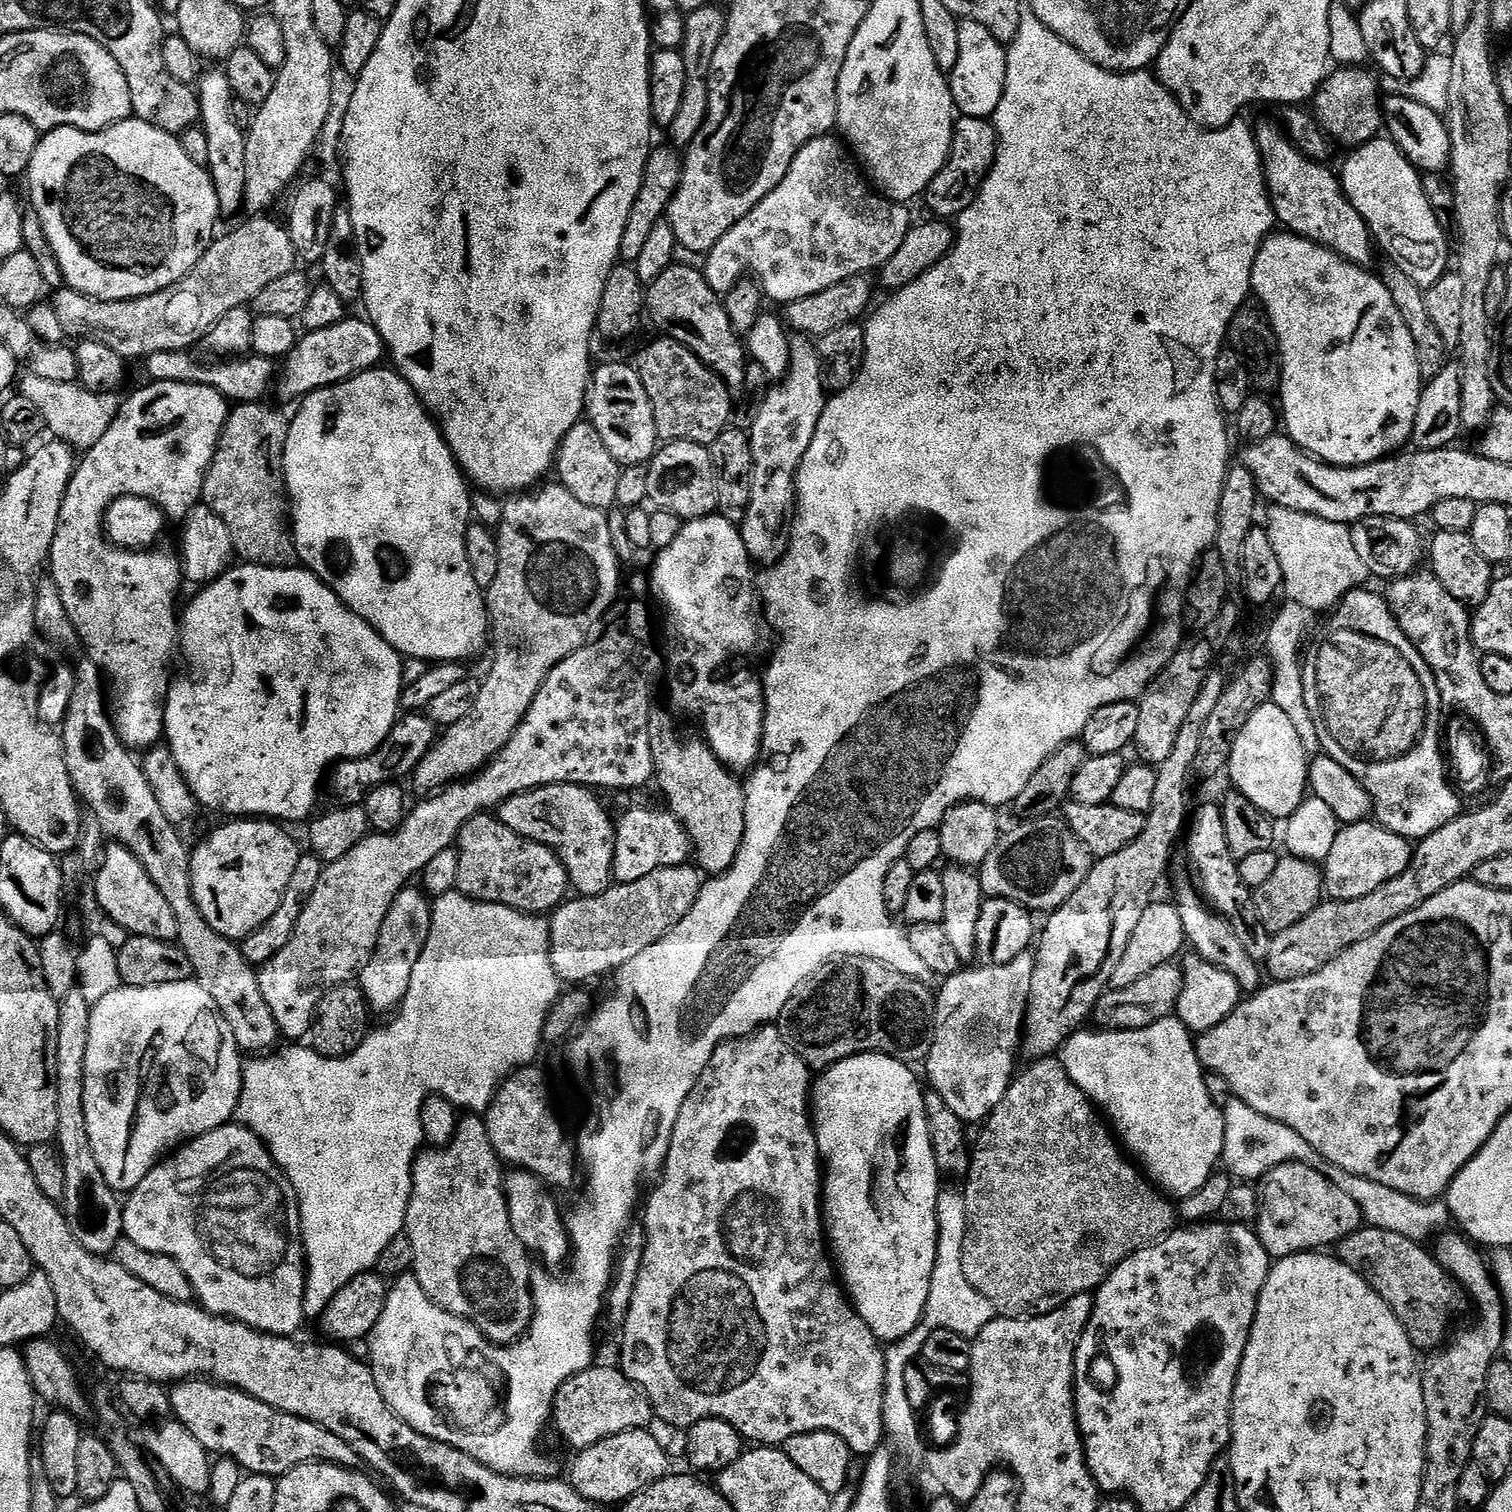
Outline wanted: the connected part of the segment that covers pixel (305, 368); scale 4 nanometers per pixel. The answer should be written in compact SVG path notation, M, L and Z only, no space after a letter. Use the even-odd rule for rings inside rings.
M345 318L338 326L326 326L326 330L304 332L297 339L294 350L283 361L274 384L277 392L284 400L299 402L311 392L328 388L332 384L341 384L359 372L369 372L385 359L384 339L378 334L375 326L367 319L352 320Z

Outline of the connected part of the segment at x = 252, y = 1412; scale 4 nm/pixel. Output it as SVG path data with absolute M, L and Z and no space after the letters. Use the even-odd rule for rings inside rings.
M193 1378L179 1381L171 1389L171 1393L172 1416L179 1420L182 1426L186 1426L186 1430L190 1430L190 1434L194 1434L198 1442L202 1442L209 1454L232 1459L245 1473L279 1478L303 1464L337 1464L340 1468L353 1470L361 1467L362 1461L354 1446L342 1442L338 1434L330 1434L330 1430L306 1418L274 1410L274 1406L266 1406L266 1402L258 1402L258 1398L248 1396L237 1388L230 1388L227 1384L218 1384L207 1378Z

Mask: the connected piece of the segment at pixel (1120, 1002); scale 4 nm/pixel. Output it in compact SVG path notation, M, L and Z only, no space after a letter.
M1179 963L1163 964L1150 970L1143 978L1138 978L1134 986L1126 986L1126 990L1109 990L1096 1003L1091 1019L1096 1020L1095 1027L1106 1032L1125 1032L1126 1030L1142 1030L1146 1026L1154 1026L1154 1022L1162 1022L1173 1015L1178 1006L1178 998L1182 994L1182 978L1184 969Z

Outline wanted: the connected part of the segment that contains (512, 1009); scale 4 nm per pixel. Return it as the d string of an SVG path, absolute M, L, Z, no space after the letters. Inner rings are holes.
M455 890L448 892L444 896L435 897L434 903L432 904L432 925L430 926L430 934L428 935L426 946L414 966L414 974L410 974L410 990L406 994L406 998L400 1003L398 1011L389 1019L393 1020L390 1021L385 1028L373 1027L371 1031L369 1031L366 1039L358 1046L358 1050L354 1050L349 1056L342 1056L338 1060L329 1060L327 1056L318 1054L310 1046L284 1046L288 1048L282 1049L283 1047L281 1047L275 1054L264 1054L259 1058L249 1059L252 1061L250 1061L249 1064L247 1061L247 1063L243 1065L244 1081L240 1084L240 1104L236 1107L236 1116L238 1117L239 1123L252 1131L252 1133L267 1146L268 1152L274 1158L274 1162L284 1171L285 1178L290 1182L290 1186L294 1186L296 1197L300 1200L300 1230L304 1234L304 1255L306 1257L306 1283L304 1285L305 1317L319 1318L326 1310L326 1306L334 1298L334 1294L338 1294L338 1290L342 1290L342 1286L346 1286L346 1282L350 1282L358 1274L375 1269L376 1263L378 1262L378 1254L382 1254L382 1250L386 1250L386 1246L390 1246L390 1242L394 1242L394 1238L404 1232L404 1219L406 1218L406 1210L408 1209L408 1199L412 1193L412 1164L424 1144L422 1122L420 1121L422 1102L426 1102L428 1096L444 1094L449 1091L447 1088L452 1088L452 1092L450 1091L450 1099L452 1103L456 1105L457 1109L467 1110L472 1114L487 1113L488 1107L492 1105L492 1100L496 1096L496 1089L504 1083L505 1079L511 1076L517 1068L531 1065L533 1061L535 1061L532 1059L535 1058L536 1051L542 1048L542 1037L544 1035L544 1023L546 1022L546 1018L550 1015L552 1007L556 1005L556 1001L559 1000L562 995L562 981L552 965L552 951L550 950L550 942L548 941L548 925L549 921L541 918L539 915L520 912L516 908L507 908L501 904L482 904L480 901L472 900L470 897L464 896L461 892Z

